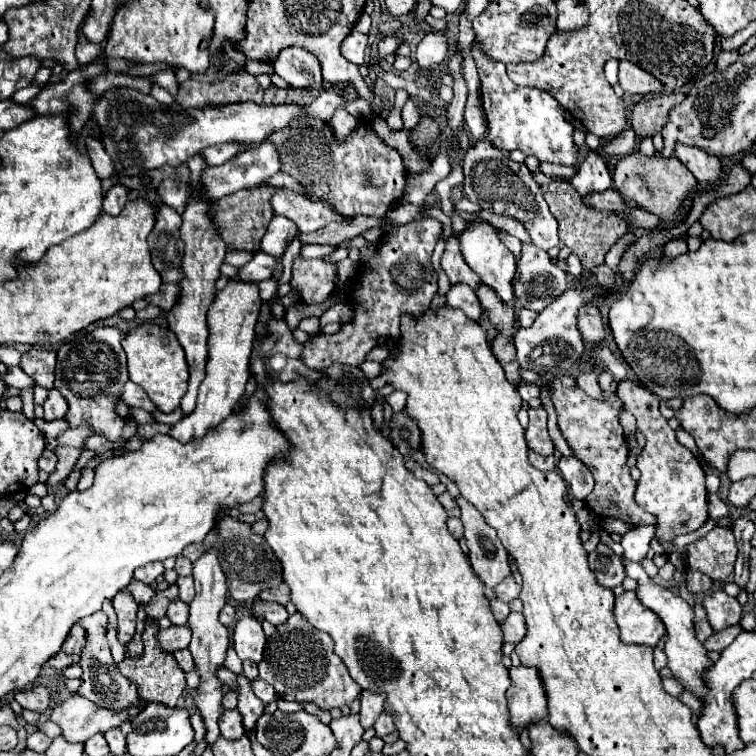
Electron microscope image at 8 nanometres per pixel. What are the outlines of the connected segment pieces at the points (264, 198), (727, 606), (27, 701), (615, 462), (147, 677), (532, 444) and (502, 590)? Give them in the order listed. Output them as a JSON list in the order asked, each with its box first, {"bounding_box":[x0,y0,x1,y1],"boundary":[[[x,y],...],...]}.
[{"bounding_box":[208,187,274,253],"boundary":[[[256,187],[256,189],[244,189],[240,193],[232,193],[228,197],[222,197],[218,201],[214,201],[208,209],[222,241],[234,249],[234,251],[248,251],[248,253],[256,253],[260,249],[260,239],[266,233],[268,221],[274,217],[270,205],[268,205],[268,197],[272,193],[272,187]]]},{"bounding_box":[702,589,742,631],"boundary":[[[712,589],[710,593],[706,593],[702,605],[706,609],[708,623],[714,631],[722,631],[730,625],[740,623],[742,605],[734,597],[726,595],[722,589]]]},{"bounding_box":[14,685,50,713],"boundary":[[[36,685],[36,687],[30,687],[30,689],[16,691],[14,699],[22,705],[22,709],[36,711],[36,713],[44,713],[44,711],[48,709],[48,703],[50,703],[48,689],[42,687],[42,685]]]},{"bounding_box":[548,373,654,525],"boundary":[[[570,373],[552,377],[548,385],[552,403],[558,413],[558,425],[566,443],[570,445],[574,457],[588,465],[596,481],[596,491],[592,491],[592,495],[584,499],[586,507],[594,511],[600,519],[614,517],[630,525],[654,525],[654,517],[650,513],[644,513],[644,509],[640,509],[634,501],[636,481],[630,477],[630,469],[626,465],[628,445],[618,423],[618,413],[622,405],[616,393],[604,393],[604,401],[592,399],[576,387],[576,377]]]},{"bounding_box":[118,625,186,707],"boundary":[[[146,625],[144,633],[142,633],[144,653],[140,657],[124,657],[118,663],[118,669],[120,669],[120,673],[124,677],[128,677],[130,681],[136,681],[142,699],[158,701],[158,703],[176,707],[176,703],[178,703],[178,699],[180,699],[180,695],[182,695],[182,691],[186,687],[186,677],[184,677],[184,671],[176,665],[176,659],[172,655],[164,655],[164,653],[158,651],[156,633],[158,633],[156,625]]]},{"bounding_box":[526,409,554,455],"boundary":[[[528,409],[530,415],[530,423],[526,427],[526,441],[528,447],[532,451],[536,451],[538,455],[552,455],[554,453],[554,445],[548,437],[546,431],[546,411],[544,409]]]},{"bounding_box":[494,575,520,603],"boundary":[[[508,575],[508,577],[498,585],[498,587],[494,587],[494,593],[496,593],[496,597],[498,597],[498,599],[502,599],[502,601],[510,603],[512,599],[516,599],[516,597],[520,595],[520,585],[516,585],[514,577],[512,577],[512,575]]]}]

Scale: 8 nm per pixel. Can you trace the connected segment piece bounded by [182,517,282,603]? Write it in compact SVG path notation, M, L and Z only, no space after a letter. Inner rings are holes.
M226 517L218 523L218 529L210 531L208 537L202 543L192 543L182 551L182 557L196 561L202 553L208 549L218 547L220 549L220 565L228 579L228 589L236 601L252 603L262 589L270 589L282 583L282 569L280 561L276 561L276 555L272 555L272 549L264 545L264 537L252 533L248 523L240 523L234 517Z

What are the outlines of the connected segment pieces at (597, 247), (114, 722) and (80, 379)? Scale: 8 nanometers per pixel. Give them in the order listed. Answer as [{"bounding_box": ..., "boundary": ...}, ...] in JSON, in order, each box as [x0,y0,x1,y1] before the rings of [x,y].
[{"bounding_box":[542,181,628,285],"boundary":[[[552,181],[548,185],[542,185],[542,195],[546,203],[550,205],[550,213],[558,221],[558,237],[560,241],[578,255],[582,263],[582,273],[576,279],[580,285],[588,285],[594,269],[604,263],[604,257],[608,249],[628,231],[628,219],[614,211],[596,211],[582,203],[582,197],[576,193],[570,181]]]},{"bounding_box":[50,695,140,743],"boundary":[[[72,695],[62,705],[54,707],[50,713],[50,721],[54,721],[62,729],[62,737],[72,743],[86,743],[94,733],[106,733],[108,729],[120,727],[124,721],[136,717],[140,709],[128,709],[128,713],[108,713],[92,701]]]},{"bounding_box":[54,327,128,441],"boundary":[[[94,327],[90,331],[80,331],[62,343],[56,361],[54,389],[58,389],[68,401],[68,413],[64,415],[66,423],[70,427],[88,423],[108,441],[118,441],[124,427],[122,419],[114,411],[122,385],[128,381],[126,353],[120,345],[124,337],[126,333],[118,327]]]}]

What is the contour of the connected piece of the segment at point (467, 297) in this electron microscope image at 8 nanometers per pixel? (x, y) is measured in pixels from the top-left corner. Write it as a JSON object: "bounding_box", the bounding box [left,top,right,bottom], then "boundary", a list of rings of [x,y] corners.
{"bounding_box":[446,285,482,321],"boundary":[[[452,285],[452,289],[446,293],[446,305],[452,309],[462,309],[472,321],[478,321],[482,315],[480,301],[476,293],[468,289],[468,285]]]}

